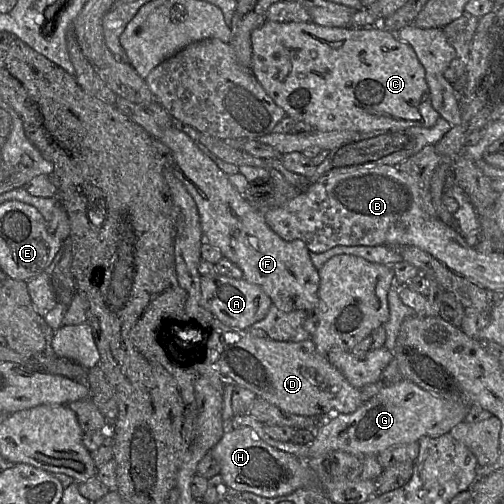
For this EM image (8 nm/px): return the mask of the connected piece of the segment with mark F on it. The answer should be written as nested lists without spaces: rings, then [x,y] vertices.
[[[172,126],[165,130],[161,138],[173,152],[173,172],[193,197],[199,212],[204,241],[218,248],[223,257],[228,258],[243,271],[243,278],[261,286],[273,303],[284,312],[294,310],[312,311],[319,302],[319,270],[310,258],[306,244],[299,239],[286,241],[267,224],[264,212],[248,201],[229,181],[224,173],[208,156],[202,153],[194,140],[186,133]]]

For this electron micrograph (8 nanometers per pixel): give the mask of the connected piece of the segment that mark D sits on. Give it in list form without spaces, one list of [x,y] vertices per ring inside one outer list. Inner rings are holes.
[[[221,321],[213,323],[212,336],[209,335],[193,331],[193,337],[202,339],[202,353],[207,348],[212,351],[210,365],[217,368],[225,381],[252,391],[284,412],[321,417],[324,422],[334,414],[352,413],[362,404],[360,389],[353,387],[326,356],[317,352],[311,339],[289,342],[256,337],[248,329],[227,326]]]

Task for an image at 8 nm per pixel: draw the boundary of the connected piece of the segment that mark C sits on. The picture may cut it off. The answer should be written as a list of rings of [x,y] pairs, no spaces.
[[[266,21],[251,33],[252,63],[251,72],[271,99],[280,106],[287,116],[296,122],[303,121],[320,132],[357,131],[368,133],[383,129],[407,129],[409,127],[432,127],[441,117],[431,103],[430,91],[425,78],[425,69],[418,60],[413,48],[406,42],[392,35],[389,30],[374,28],[329,27],[309,22],[276,22]]]

